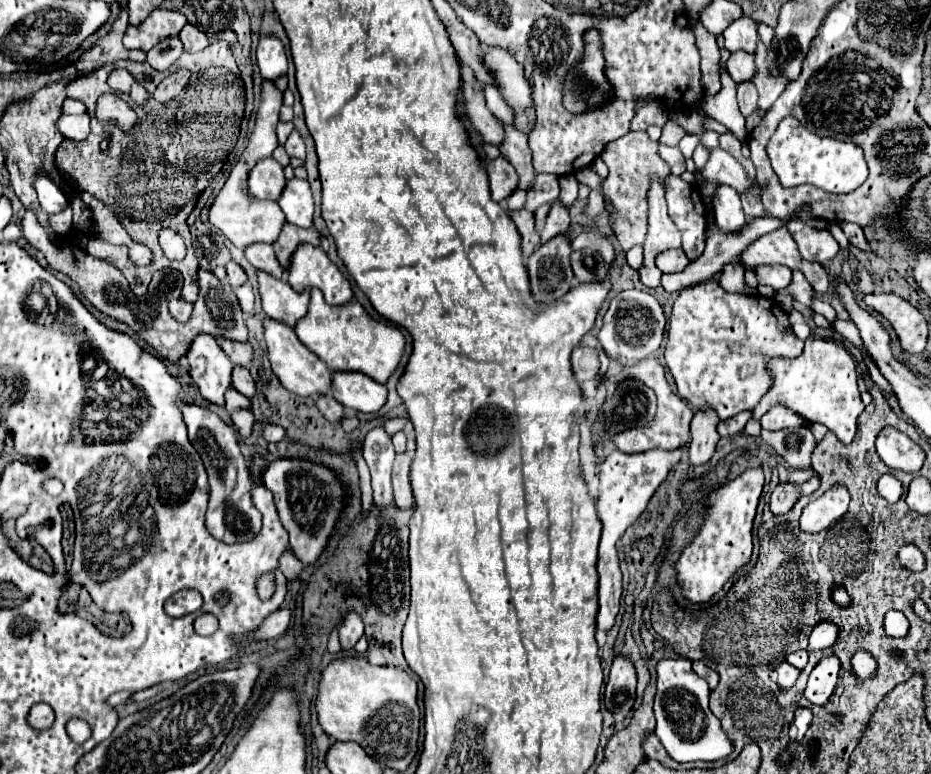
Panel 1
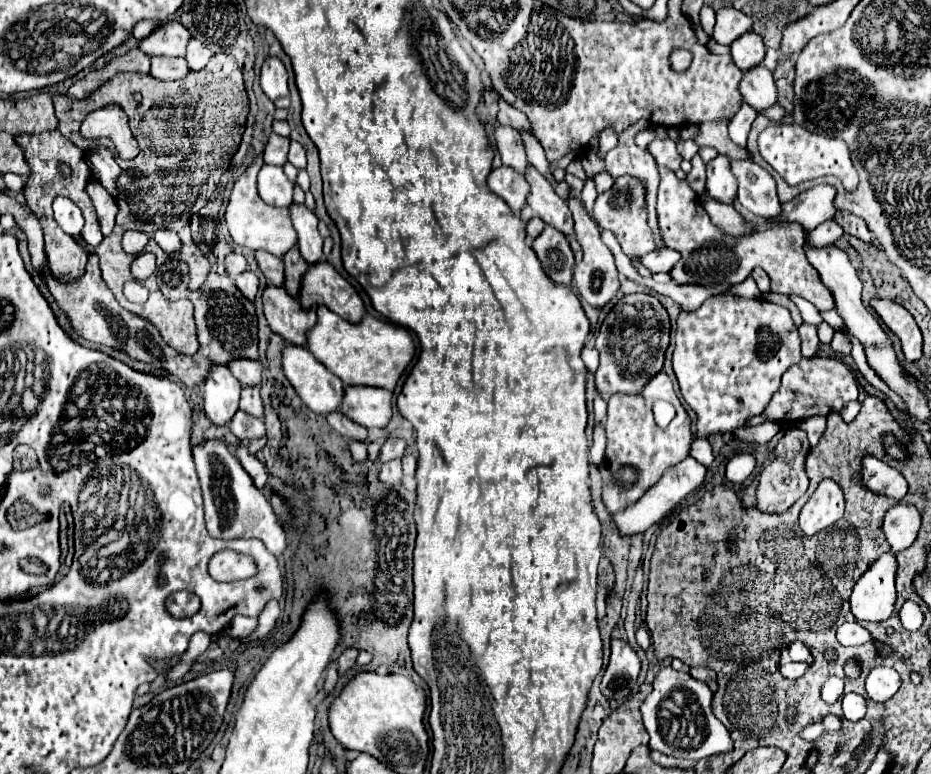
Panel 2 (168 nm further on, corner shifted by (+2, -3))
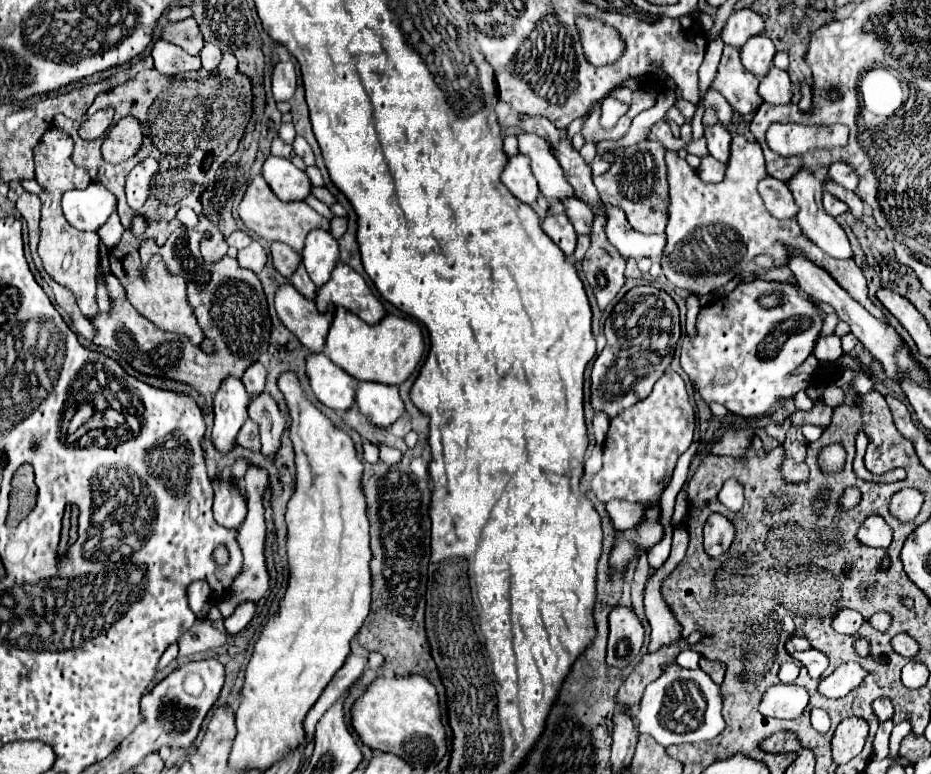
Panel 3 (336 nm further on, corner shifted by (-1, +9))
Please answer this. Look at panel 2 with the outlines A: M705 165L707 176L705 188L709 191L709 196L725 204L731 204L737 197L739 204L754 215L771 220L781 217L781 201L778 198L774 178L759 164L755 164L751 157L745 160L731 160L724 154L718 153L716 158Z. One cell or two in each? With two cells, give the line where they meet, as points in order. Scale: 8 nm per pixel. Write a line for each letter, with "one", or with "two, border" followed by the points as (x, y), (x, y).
A: two, border (731, 160), (730, 169), (737, 180), (737, 196)

